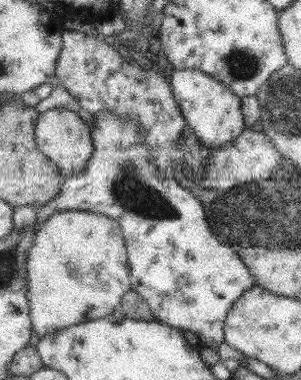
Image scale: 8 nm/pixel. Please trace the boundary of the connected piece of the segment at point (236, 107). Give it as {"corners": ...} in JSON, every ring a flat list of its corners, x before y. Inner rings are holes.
{"corners":[[177,70,170,73,171,88,179,101,179,108,204,145,213,150,230,143,247,130,242,112,242,98,232,92,226,85,215,80,201,70]]}

